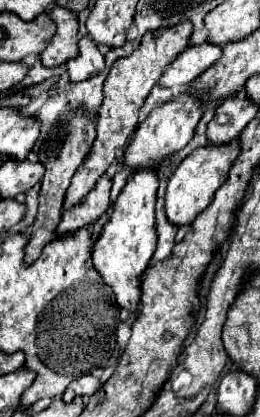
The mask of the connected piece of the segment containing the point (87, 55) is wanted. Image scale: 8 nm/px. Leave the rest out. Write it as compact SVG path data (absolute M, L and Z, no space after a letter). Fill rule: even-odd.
M82 37L80 55L76 59L70 59L66 67L72 81L84 81L104 71L104 55L98 51L98 45L90 37Z

